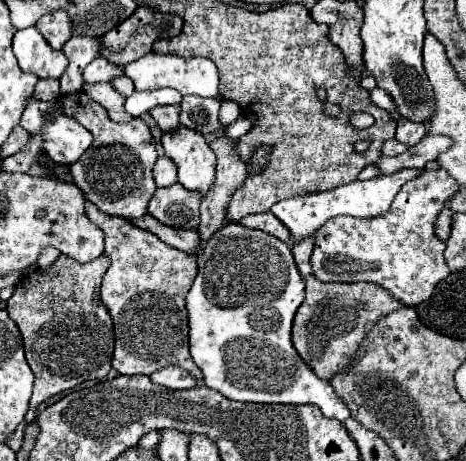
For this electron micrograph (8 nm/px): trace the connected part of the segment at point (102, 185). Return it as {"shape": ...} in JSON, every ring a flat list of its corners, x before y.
{"shape":[[85,92,65,96,61,94,59,110,75,118,93,134,93,144,89,150,77,162,69,164,69,174,73,182,83,190,85,198,111,216,141,218,147,214,147,204,157,188,153,180,157,150,149,126,141,118,133,118,129,124,113,122,107,112]]}

